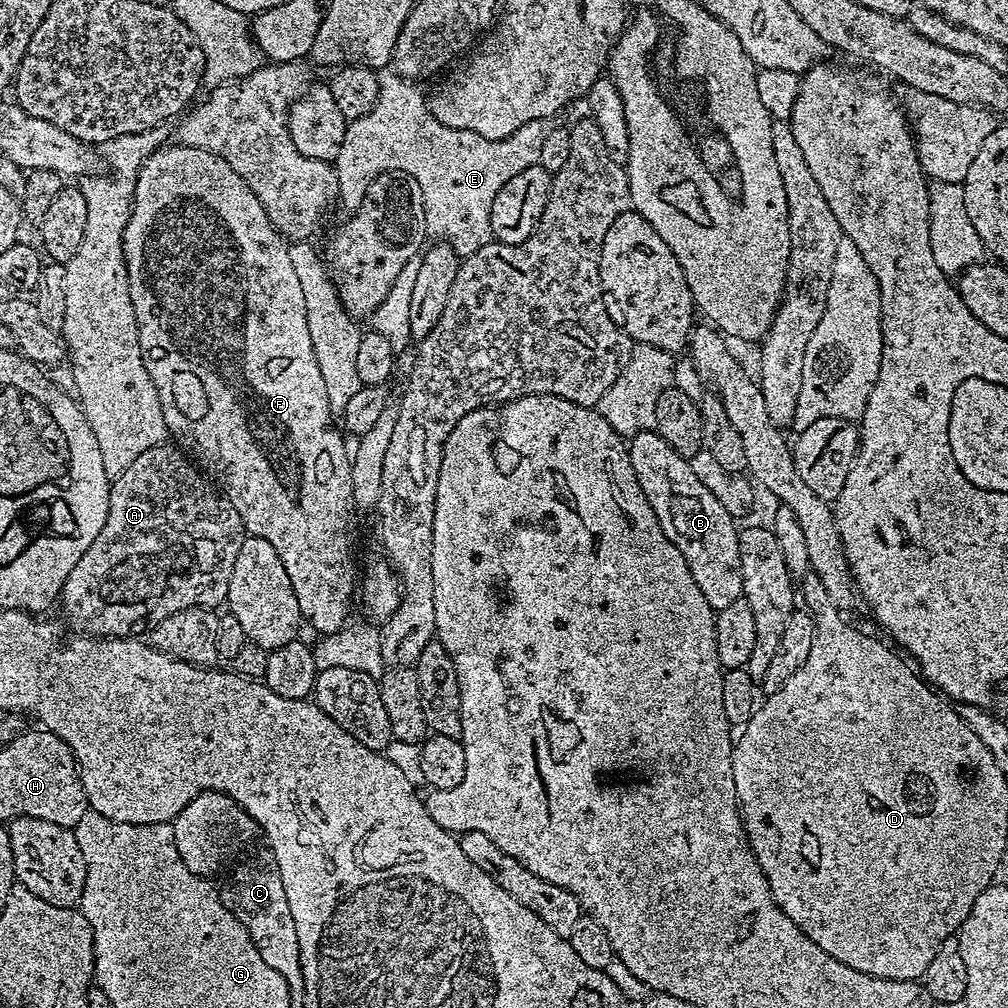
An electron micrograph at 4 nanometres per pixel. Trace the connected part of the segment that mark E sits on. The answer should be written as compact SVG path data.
M384 70L379 73L378 102L374 110L349 123L342 150L338 152L338 158L334 162L340 191L338 204L348 214L354 214L358 206L362 206L362 198L366 198L370 182L385 174L409 176L414 178L414 182L418 182L418 190L422 190L427 235L437 236L440 239L437 241L452 248L457 257L470 256L482 250L482 246L493 243L490 210L494 206L494 198L498 198L498 190L502 190L502 186L506 186L506 182L510 182L516 174L522 174L530 166L539 164L542 145L546 142L546 134L550 128L545 121L535 120L504 140L483 140L472 132L458 132L442 126L430 111L426 96L424 100L423 94L416 87L415 83L397 76L395 71Z

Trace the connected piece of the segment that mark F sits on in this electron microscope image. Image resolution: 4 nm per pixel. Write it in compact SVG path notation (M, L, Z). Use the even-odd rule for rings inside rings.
M175 147L157 148L143 157L134 176L136 185L133 183L130 188L132 213L124 231L124 261L130 282L130 302L134 302L134 318L146 374L150 374L154 390L158 390L158 402L162 406L162 418L166 418L169 437L219 485L223 496L234 506L234 510L238 510L245 533L270 542L270 546L278 550L278 558L282 558L282 566L286 566L286 574L290 574L294 598L298 598L298 610L307 627L309 624L314 631L320 632L316 634L338 632L349 623L348 611L352 608L352 600L354 604L354 593L358 588L356 556L352 553L352 531L356 528L358 515L352 489L352 461L350 448L344 445L345 437L338 428L336 433L332 425L334 415L327 401L314 346L311 345L306 303L301 283L287 254L288 244L276 233L270 218L266 218L262 202L254 198L250 186L246 186L246 182L230 170L225 160L201 148Z

